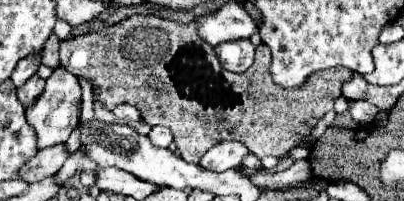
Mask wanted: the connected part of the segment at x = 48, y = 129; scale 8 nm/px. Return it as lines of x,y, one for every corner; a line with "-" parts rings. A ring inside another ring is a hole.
64,67
54,69
54,73
46,79
44,91
34,99
34,103
26,109
28,123
36,129
38,133
38,145
40,149
56,143
64,143
72,129
78,125
80,119
80,109
82,109
82,87
76,75
66,71

